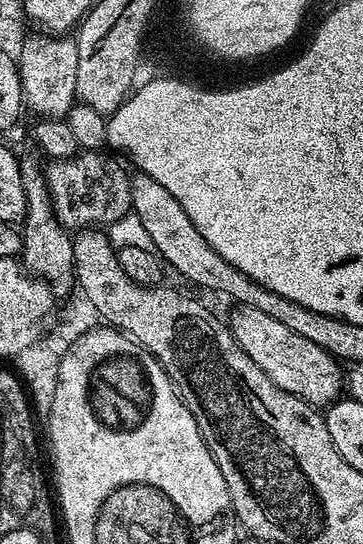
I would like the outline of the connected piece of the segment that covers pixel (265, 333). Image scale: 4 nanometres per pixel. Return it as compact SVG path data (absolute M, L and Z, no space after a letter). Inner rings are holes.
M239 306L229 319L229 327L233 338L269 374L269 378L281 390L301 398L312 406L330 406L340 399L345 388L345 372L340 361L329 355L317 342L309 342L309 338L301 338L294 330L289 330L277 318L269 318L269 314L257 310L253 306Z

